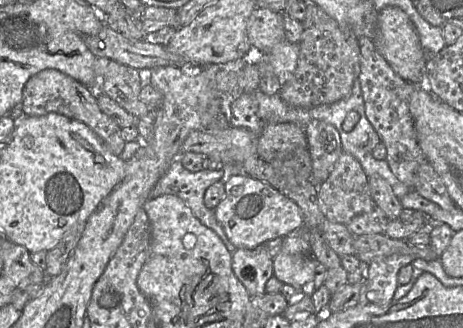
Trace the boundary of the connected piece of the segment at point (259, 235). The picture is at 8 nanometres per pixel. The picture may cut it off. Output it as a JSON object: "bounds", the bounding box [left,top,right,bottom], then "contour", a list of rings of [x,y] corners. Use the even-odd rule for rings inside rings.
{"bounds":[214,174,303,250],"contour":[[[234,174],[225,181],[225,194],[214,209],[218,223],[236,248],[252,250],[302,228],[303,215],[294,201],[279,190],[247,174]]]}

